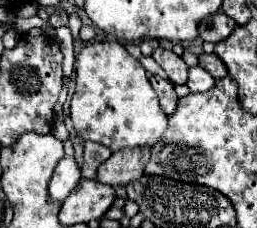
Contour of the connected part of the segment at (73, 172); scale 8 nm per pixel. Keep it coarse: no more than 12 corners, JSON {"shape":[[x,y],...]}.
{"shape":[[63,157],[55,169],[49,193],[63,201],[81,181],[73,157]]}

